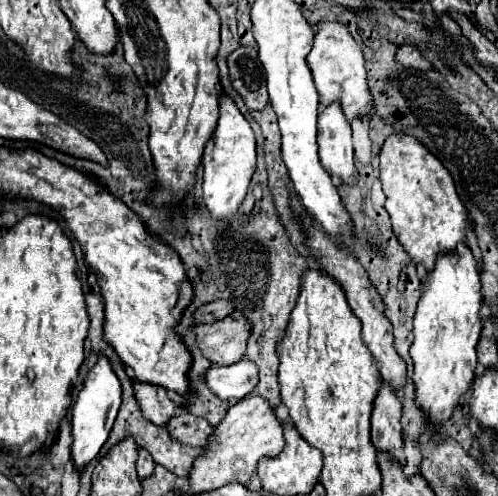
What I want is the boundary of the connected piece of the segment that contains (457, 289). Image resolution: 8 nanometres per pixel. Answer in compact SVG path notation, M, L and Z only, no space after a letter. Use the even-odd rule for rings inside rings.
M459 244L455 252L439 254L435 268L427 272L423 294L415 310L415 342L411 346L417 404L427 412L433 424L443 422L453 414L453 408L459 404L461 394L469 390L475 378L475 348L481 334L481 304L481 280L471 248L467 244Z

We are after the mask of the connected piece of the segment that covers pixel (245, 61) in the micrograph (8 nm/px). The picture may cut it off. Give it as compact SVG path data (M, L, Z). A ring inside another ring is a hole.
M237 48L227 58L229 76L233 88L241 94L249 110L263 110L269 104L267 82L263 74L263 64L259 62L255 48Z

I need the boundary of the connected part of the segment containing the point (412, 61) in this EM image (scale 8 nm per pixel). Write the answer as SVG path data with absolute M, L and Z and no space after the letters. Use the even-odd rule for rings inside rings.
M403 46L403 48L399 48L397 60L401 60L403 66L413 66L413 68L419 68L419 70L429 70L431 68L431 62L425 60L423 54L415 46Z

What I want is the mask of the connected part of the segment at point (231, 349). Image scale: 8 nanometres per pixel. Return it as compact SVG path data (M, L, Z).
M235 310L231 316L211 322L211 324L197 324L193 328L197 332L197 342L203 354L221 366L235 364L243 358L247 348L247 338L251 334L251 322Z

